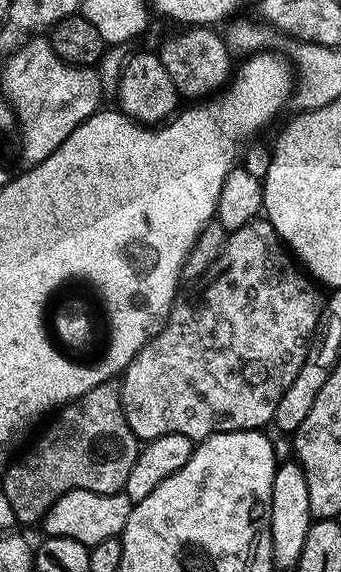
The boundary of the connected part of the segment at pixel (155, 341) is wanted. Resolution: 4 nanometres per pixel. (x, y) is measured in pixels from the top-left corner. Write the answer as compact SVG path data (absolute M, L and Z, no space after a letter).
M256 219L245 223L245 227L230 230L221 255L217 255L217 263L213 263L213 267L209 267L209 271L205 271L203 277L190 287L184 288L176 296L171 313L167 317L167 322L161 327L161 331L145 342L141 351L137 351L135 358L130 361L121 374L123 385L118 386L119 398L123 404L123 414L133 435L138 437L140 442L146 443L161 435L176 433L185 435L191 438L192 442L198 443L205 440L206 437L212 437L218 433L245 431L246 429L262 430L267 427L263 425L270 426L275 420L277 403L281 399L281 395L285 395L285 391L289 391L289 383L293 383L293 379L297 379L297 371L301 371L301 367L308 361L307 348L311 345L311 336L317 333L325 316L325 297L324 294L319 294L318 288L320 289L320 286L300 268L296 258L279 240L277 231L271 226L270 221Z

